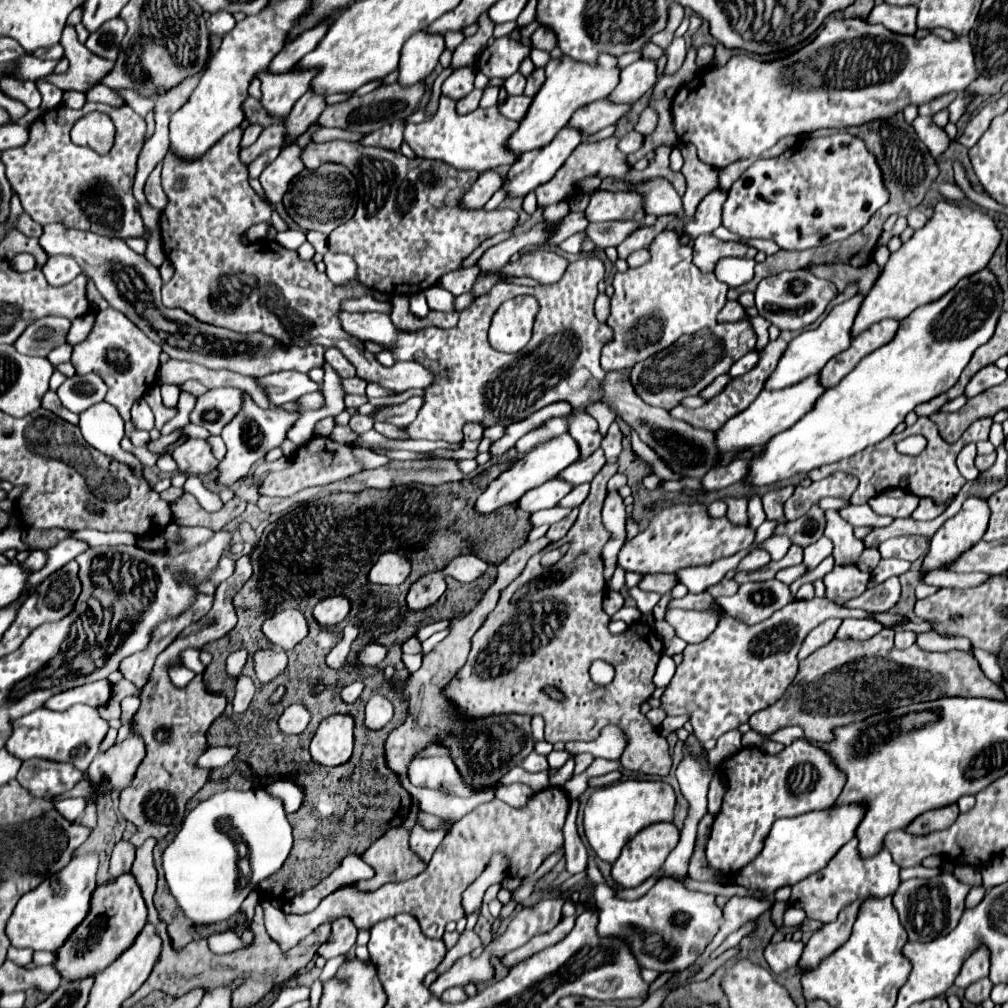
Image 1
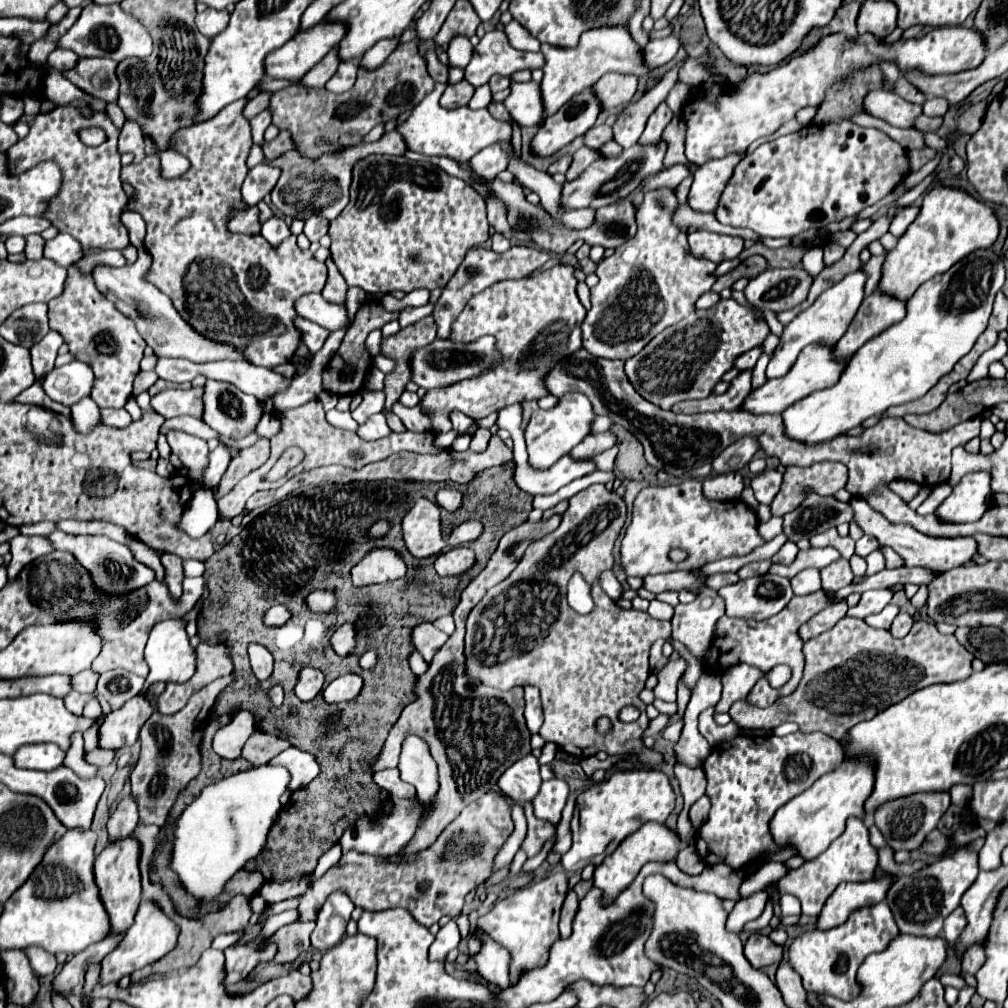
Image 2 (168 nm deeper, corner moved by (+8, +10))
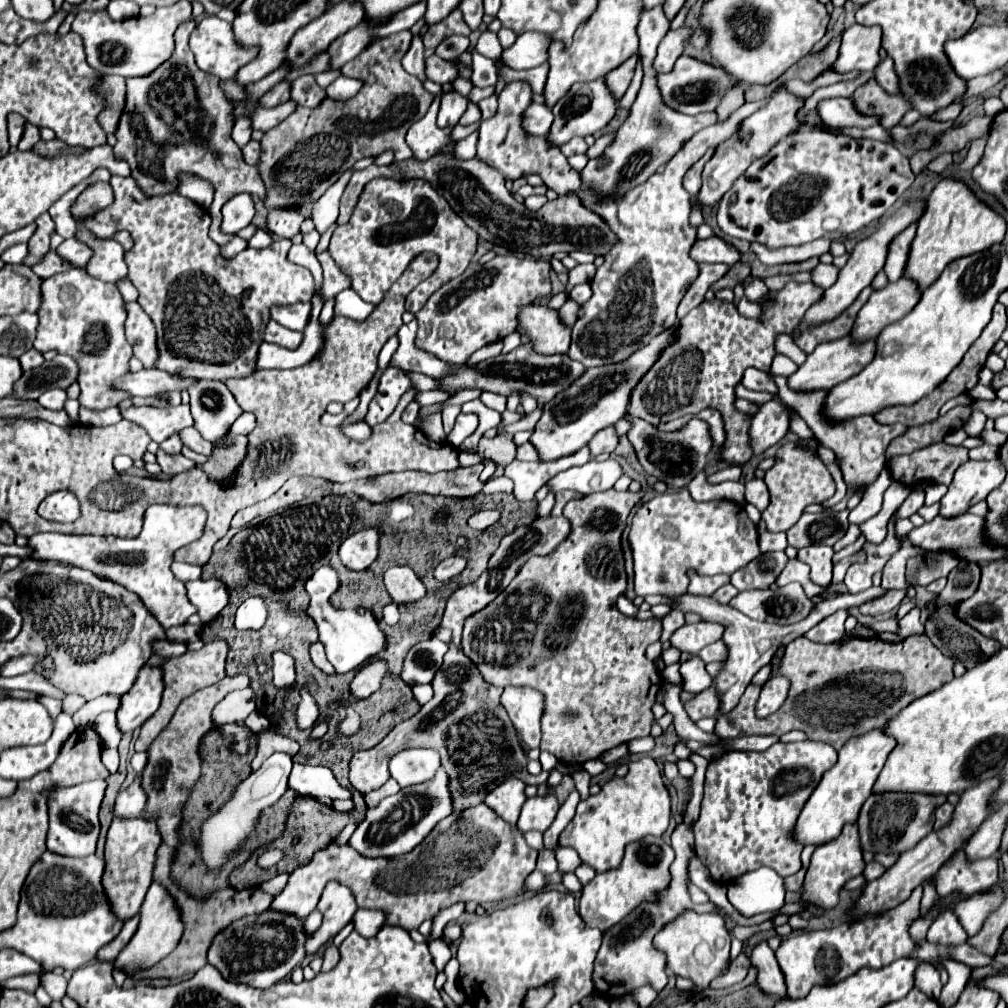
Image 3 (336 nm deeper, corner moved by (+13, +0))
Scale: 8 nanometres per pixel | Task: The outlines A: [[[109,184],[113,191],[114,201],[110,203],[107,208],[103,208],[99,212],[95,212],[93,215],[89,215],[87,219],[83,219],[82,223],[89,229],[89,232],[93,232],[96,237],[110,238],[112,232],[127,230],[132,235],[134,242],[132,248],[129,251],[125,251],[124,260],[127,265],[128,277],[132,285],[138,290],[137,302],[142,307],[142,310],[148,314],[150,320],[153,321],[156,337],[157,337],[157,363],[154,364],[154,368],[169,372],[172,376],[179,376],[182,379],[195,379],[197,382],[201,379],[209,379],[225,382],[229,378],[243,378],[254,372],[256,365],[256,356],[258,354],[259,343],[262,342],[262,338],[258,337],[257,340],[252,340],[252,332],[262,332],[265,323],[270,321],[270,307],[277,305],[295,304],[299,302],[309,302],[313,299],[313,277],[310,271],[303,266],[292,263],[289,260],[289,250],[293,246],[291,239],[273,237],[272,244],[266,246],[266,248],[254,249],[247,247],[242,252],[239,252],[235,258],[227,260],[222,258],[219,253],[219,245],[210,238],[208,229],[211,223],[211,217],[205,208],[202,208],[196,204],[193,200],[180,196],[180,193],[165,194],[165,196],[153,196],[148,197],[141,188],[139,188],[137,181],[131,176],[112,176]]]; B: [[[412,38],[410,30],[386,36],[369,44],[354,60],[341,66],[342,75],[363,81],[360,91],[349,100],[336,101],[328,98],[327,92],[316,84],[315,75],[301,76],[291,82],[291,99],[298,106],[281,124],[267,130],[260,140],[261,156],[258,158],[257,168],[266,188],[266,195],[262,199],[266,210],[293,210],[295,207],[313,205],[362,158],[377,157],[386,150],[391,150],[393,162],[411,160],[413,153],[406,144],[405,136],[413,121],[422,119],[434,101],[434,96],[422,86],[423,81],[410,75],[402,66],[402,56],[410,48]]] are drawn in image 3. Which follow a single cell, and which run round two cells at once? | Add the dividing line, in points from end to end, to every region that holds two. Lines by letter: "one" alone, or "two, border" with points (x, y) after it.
A: one
B: two, border (327, 97), (316, 107), (311, 108), (298, 105)

